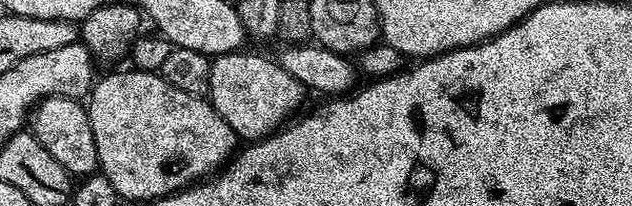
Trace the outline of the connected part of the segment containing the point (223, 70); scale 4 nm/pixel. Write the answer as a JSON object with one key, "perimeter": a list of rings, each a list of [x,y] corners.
{"perimeter":[[[246,48],[233,50],[230,54],[217,55],[211,61],[208,101],[239,139],[257,140],[267,138],[278,127],[291,121],[303,109],[302,101],[308,94],[300,80],[288,76],[273,57],[265,58],[248,51]]]}

